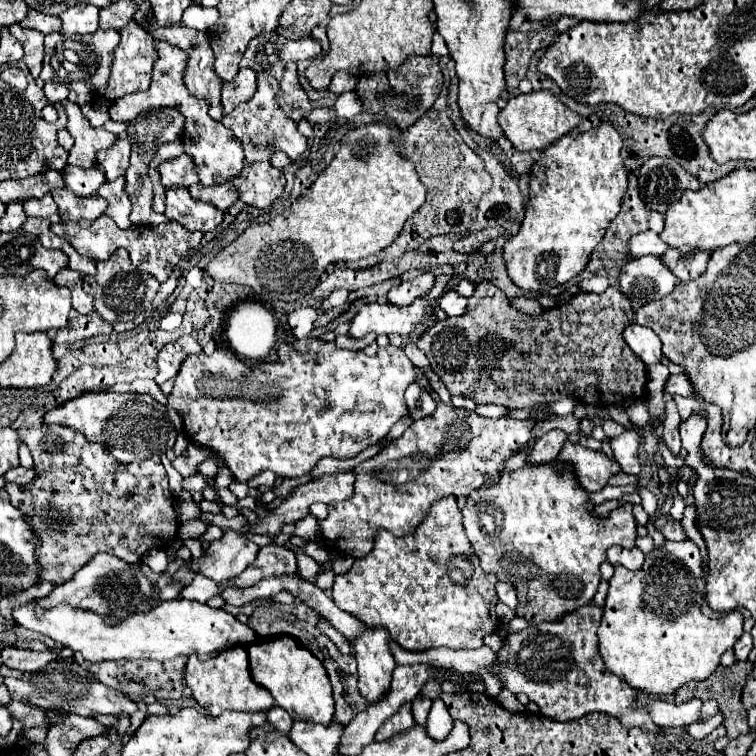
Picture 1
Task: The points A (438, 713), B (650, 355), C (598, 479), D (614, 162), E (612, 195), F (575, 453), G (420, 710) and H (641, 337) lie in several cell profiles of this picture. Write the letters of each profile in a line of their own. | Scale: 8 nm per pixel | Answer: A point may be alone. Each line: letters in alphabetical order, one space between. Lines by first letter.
A
B H
C F
D E
G

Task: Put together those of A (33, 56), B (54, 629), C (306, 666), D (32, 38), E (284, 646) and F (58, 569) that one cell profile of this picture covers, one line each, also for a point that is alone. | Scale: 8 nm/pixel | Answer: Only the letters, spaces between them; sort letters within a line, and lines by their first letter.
A D
B
C E
F

